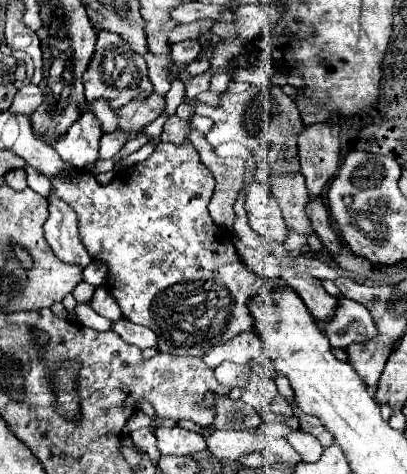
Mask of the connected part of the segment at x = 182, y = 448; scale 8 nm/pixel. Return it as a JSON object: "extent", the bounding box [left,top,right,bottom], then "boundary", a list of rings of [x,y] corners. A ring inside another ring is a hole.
{"extent":[156,427,206,455],"boundary":[[[182,427],[156,429],[156,439],[162,455],[194,455],[206,449],[206,441],[202,435],[186,431]]]}

